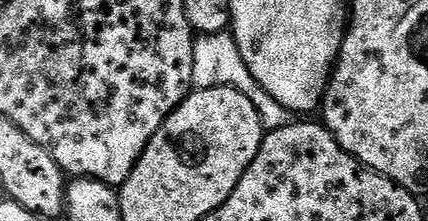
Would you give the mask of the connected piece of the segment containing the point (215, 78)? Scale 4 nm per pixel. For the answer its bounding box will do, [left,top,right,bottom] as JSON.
[192,32,293,130]

